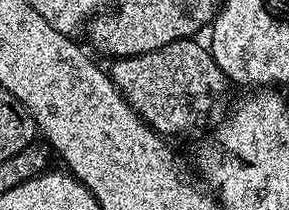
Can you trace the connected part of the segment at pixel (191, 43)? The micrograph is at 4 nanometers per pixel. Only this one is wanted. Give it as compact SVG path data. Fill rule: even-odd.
M196 38L171 41L171 45L163 45L159 49L151 49L151 53L142 55L126 55L112 60L111 74L113 83L120 89L122 97L137 111L137 116L158 135L193 135L196 131L205 131L209 122L220 120L225 107L225 74L215 65L213 55L208 46Z

